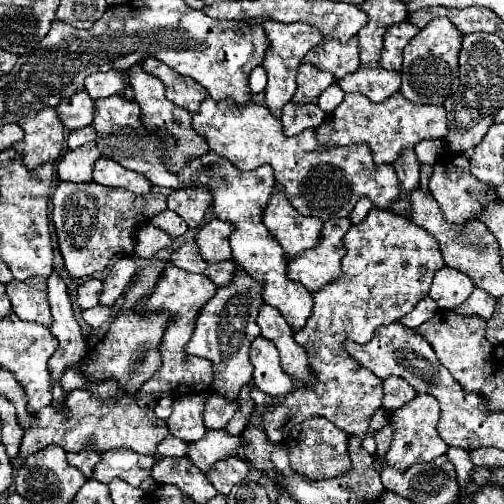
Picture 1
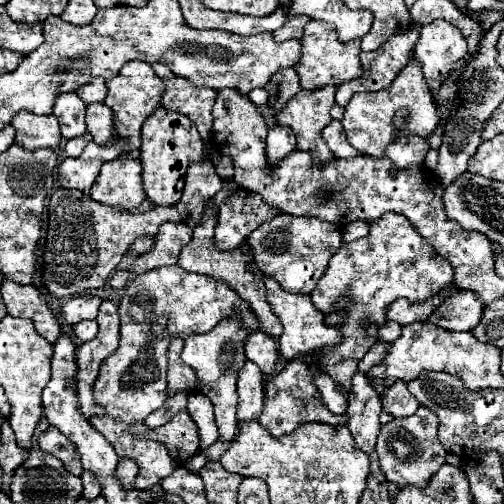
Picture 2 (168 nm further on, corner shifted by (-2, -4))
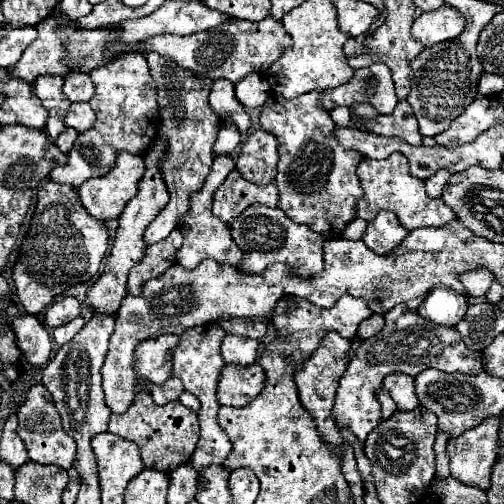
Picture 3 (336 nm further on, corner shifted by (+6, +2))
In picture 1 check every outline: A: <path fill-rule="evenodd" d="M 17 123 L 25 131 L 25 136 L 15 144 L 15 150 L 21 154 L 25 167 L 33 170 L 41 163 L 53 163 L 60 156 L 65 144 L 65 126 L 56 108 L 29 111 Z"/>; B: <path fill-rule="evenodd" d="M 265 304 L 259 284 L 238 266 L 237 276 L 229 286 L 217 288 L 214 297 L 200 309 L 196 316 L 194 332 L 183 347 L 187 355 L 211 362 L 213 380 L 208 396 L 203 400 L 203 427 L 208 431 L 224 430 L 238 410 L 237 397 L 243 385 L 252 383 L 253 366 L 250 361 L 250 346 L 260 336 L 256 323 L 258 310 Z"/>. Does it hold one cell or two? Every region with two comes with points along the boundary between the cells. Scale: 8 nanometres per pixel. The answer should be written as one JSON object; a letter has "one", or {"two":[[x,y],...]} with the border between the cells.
{"A":"one","B":{"two":[[210,393],[219,394],[228,401],[236,400]]}}

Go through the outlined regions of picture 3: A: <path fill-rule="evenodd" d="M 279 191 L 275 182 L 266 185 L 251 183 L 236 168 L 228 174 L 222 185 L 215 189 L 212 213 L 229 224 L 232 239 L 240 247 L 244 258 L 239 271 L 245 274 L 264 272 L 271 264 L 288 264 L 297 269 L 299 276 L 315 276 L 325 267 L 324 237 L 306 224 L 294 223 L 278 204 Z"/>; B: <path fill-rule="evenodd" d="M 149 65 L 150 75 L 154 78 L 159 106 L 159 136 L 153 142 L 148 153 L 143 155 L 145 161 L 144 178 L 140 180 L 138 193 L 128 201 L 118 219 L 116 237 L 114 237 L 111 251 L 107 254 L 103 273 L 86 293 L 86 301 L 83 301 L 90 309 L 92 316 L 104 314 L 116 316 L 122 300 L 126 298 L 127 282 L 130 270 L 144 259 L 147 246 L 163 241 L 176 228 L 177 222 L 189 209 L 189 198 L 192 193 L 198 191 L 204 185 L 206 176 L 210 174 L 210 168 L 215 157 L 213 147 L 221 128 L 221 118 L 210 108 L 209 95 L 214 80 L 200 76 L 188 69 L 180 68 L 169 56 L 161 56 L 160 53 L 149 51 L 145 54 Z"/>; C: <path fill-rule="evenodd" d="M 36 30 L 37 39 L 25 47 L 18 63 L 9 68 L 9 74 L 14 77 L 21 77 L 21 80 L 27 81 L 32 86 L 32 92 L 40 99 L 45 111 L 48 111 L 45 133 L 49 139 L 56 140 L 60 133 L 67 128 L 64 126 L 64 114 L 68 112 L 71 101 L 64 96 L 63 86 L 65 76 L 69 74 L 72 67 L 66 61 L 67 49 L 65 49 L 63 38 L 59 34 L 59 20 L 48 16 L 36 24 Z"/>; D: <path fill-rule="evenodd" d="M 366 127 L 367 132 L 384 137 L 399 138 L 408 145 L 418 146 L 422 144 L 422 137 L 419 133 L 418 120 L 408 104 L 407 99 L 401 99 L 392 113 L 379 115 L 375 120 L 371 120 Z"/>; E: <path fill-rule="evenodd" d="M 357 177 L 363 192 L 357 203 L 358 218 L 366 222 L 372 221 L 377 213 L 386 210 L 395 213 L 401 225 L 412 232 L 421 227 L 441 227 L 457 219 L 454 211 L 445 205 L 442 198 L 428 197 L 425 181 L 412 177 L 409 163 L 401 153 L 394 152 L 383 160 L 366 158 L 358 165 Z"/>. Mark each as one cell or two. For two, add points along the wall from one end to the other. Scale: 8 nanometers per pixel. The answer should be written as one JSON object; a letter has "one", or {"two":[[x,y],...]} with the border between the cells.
{"A":{"two":[[277,206],[272,207],[255,202],[246,207],[230,224]]},"B":{"two":[[158,137],[165,143],[158,167],[169,199],[143,230],[143,242],[146,246]]},"C":{"two":[[64,76],[55,74],[39,75],[31,85]]},"D":"one","E":"one"}

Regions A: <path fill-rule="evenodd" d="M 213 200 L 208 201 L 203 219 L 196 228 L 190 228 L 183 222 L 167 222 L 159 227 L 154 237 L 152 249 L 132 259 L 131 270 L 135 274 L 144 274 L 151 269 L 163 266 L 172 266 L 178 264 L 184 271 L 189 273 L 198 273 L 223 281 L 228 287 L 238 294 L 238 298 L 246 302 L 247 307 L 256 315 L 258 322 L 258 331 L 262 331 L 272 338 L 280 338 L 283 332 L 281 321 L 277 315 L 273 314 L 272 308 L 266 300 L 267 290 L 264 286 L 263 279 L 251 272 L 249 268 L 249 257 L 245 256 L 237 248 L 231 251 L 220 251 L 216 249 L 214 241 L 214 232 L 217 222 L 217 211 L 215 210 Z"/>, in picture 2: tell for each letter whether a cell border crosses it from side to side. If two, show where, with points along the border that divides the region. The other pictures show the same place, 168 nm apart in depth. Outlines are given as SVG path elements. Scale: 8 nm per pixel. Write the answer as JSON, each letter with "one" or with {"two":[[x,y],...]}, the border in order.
{"A":{"two":[[193,228],[191,238],[178,253],[177,263]]}}

